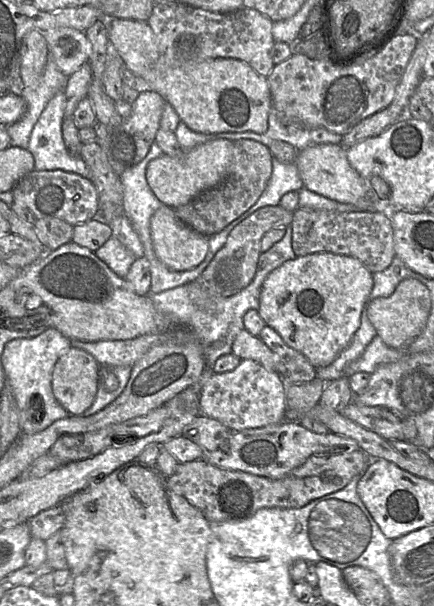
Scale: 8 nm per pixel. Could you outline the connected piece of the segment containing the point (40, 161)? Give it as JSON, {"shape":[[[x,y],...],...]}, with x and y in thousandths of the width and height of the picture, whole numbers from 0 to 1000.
{"shape":[[[131,153],[113,165],[85,203],[81,205],[65,236],[62,248],[78,259],[78,281],[113,282],[145,281],[175,285],[196,294],[205,294],[207,282],[187,257],[159,254],[143,223],[143,201],[147,198],[150,155]]]}

